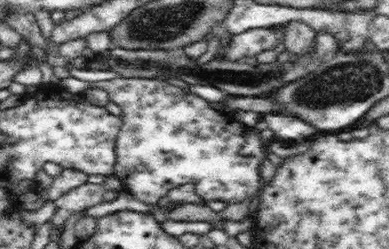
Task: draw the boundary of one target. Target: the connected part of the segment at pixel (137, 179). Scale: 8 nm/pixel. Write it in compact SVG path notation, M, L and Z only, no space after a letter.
M69 77L60 80L58 87L69 93L80 93L91 87L102 88L108 94L108 100L121 108L122 122L113 151L113 156L117 157L113 175L122 182L122 191L131 193L143 203L154 206L171 188L181 184L193 184L195 192L205 201L221 200L226 203L241 202L246 197L252 199L263 188L259 173L261 161L242 150L248 127L232 115L213 109L208 100L189 90L158 79L122 77L97 82Z

